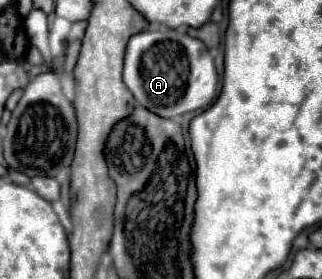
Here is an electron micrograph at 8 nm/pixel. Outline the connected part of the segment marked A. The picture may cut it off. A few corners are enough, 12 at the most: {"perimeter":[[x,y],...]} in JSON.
{"perimeter":[[130,38],[124,84],[174,118],[208,108],[218,74],[202,40]]}

